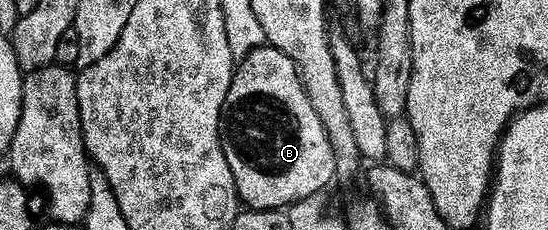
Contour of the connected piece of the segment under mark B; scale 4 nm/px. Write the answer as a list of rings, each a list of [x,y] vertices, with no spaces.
[[[267,44],[250,52],[235,67],[230,92],[224,101],[220,142],[224,145],[226,164],[230,164],[230,172],[234,172],[241,203],[249,210],[287,211],[295,202],[324,194],[327,186],[338,178],[330,136],[318,112],[314,112],[314,104],[310,104],[310,96],[306,96],[294,60]]]

